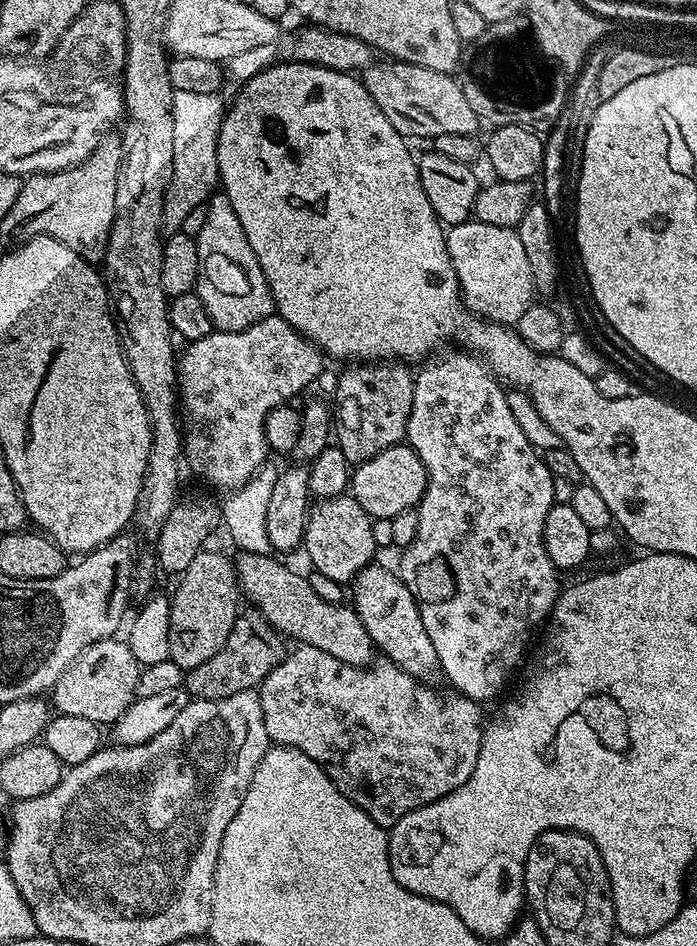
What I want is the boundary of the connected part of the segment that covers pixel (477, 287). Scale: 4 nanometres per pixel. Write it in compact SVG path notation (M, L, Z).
M469 218L461 224L451 225L447 229L446 239L465 308L472 315L493 320L496 324L516 325L534 302L530 262L526 259L526 250L516 229L490 226Z

